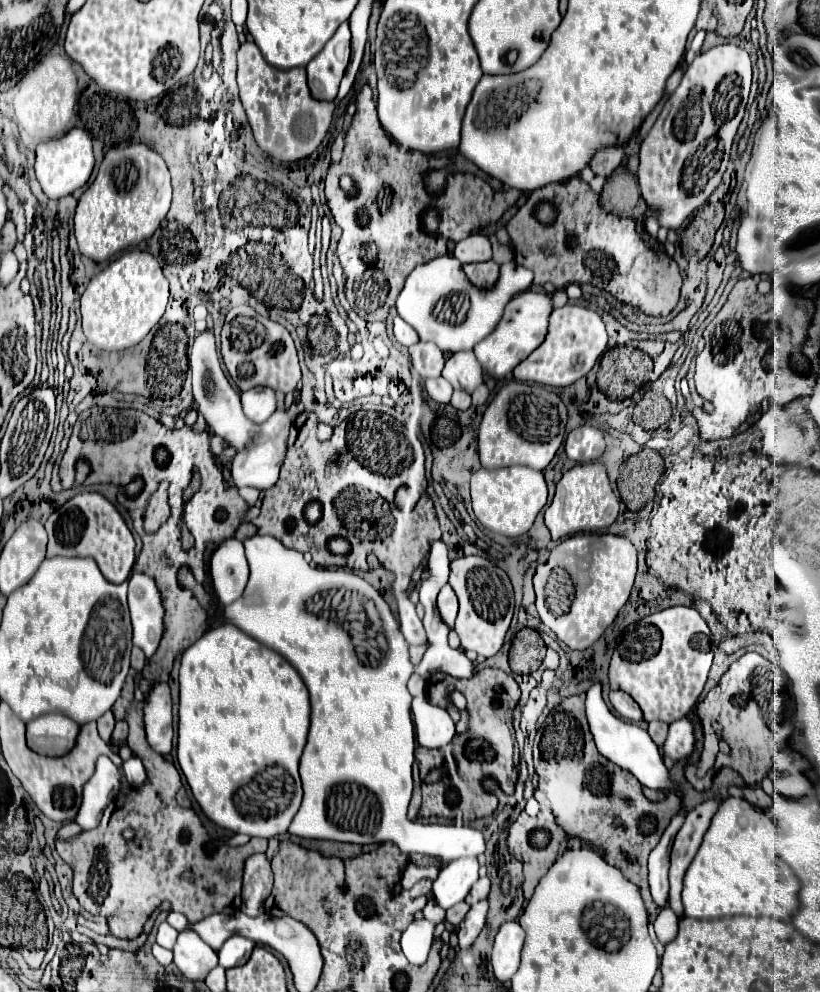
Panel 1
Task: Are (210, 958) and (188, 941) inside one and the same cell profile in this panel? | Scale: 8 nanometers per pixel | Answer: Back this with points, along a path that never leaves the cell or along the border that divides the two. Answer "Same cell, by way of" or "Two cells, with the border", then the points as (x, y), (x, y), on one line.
Same cell, by way of (199, 951)

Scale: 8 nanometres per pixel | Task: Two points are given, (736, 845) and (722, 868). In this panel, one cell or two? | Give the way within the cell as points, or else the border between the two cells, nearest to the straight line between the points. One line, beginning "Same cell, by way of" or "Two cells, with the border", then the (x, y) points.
Same cell, by way of (736, 864)

